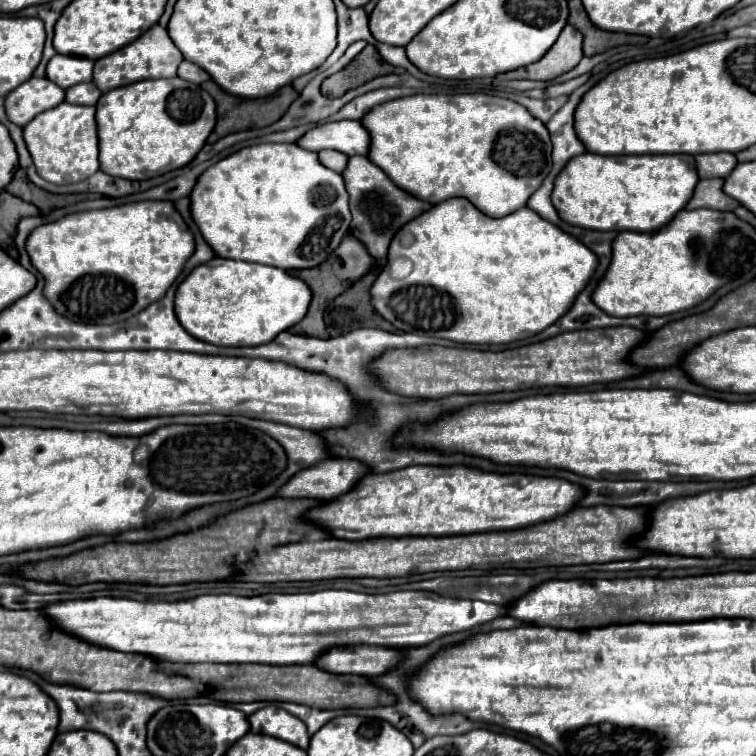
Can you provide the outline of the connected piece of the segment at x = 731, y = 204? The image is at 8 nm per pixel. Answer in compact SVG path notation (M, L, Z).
M711 178L711 180L701 180L695 188L693 198L689 200L687 208L717 208L717 210L735 210L741 206L737 200L727 196L723 192L723 182L721 178Z

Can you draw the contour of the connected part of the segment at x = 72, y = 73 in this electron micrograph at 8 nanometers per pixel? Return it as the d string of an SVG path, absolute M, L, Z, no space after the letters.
M55 54L47 64L47 78L59 88L67 90L73 84L89 82L93 76L93 60Z

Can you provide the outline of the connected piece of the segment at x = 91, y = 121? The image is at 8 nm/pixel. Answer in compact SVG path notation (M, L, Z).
M61 102L59 106L41 112L33 122L23 128L25 144L31 152L37 174L53 184L73 184L87 180L99 170L97 124L95 106Z

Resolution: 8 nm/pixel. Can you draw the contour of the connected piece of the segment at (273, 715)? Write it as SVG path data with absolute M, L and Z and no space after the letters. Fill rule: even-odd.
M267 706L263 710L257 710L255 714L249 716L249 724L251 732L255 734L267 734L285 740L289 744L299 746L301 750L307 750L309 746L309 734L305 724L281 708Z

